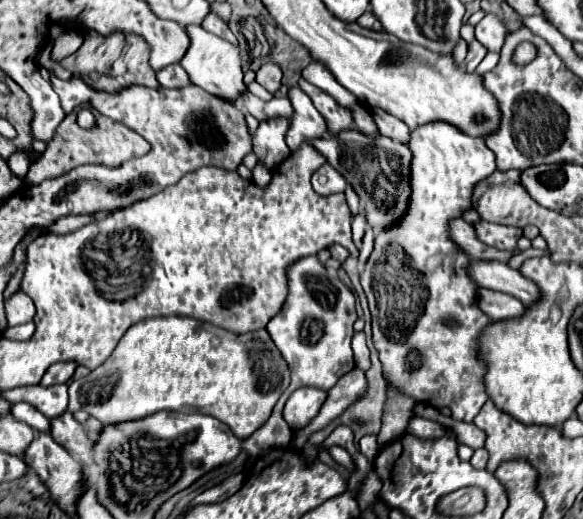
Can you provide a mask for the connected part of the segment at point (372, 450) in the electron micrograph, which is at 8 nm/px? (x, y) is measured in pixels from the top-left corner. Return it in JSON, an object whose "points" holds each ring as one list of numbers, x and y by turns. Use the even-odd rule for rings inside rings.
{"points":[[366,435,359,441,360,452,363,453,368,460,373,463,374,458,380,452,380,447,377,443,377,437,375,435]]}

